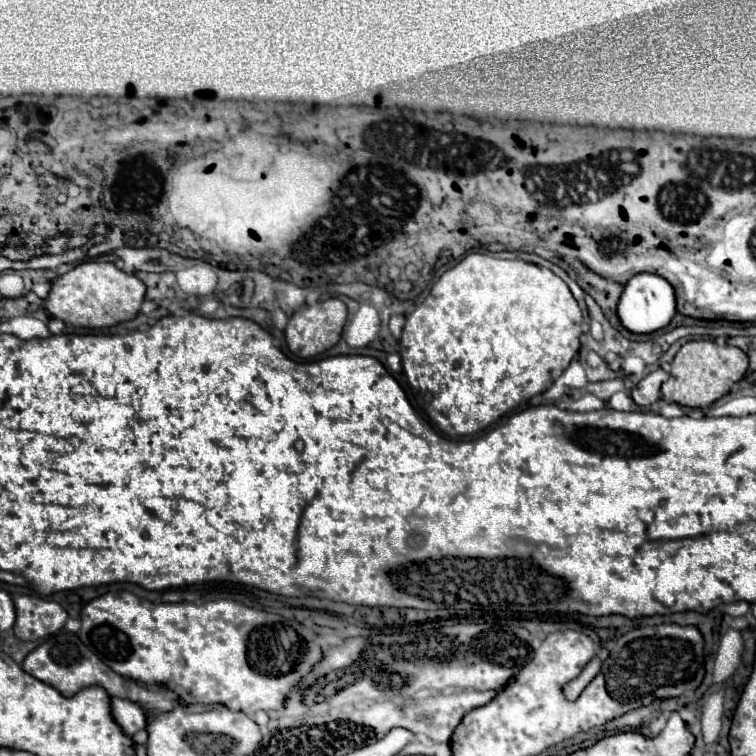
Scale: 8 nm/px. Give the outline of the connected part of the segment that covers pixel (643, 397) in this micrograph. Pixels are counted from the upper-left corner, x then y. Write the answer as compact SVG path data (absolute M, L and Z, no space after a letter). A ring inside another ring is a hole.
M663 369L651 371L647 377L643 377L637 387L633 389L633 401L641 407L647 407L661 399L661 385L667 381L667 373Z

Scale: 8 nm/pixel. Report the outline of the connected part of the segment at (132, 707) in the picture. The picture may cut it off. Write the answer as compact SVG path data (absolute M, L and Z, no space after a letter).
M113 699L113 717L115 721L121 725L121 729L133 737L139 729L145 727L147 721L147 711L143 707L139 707L133 701L125 701L125 699Z

